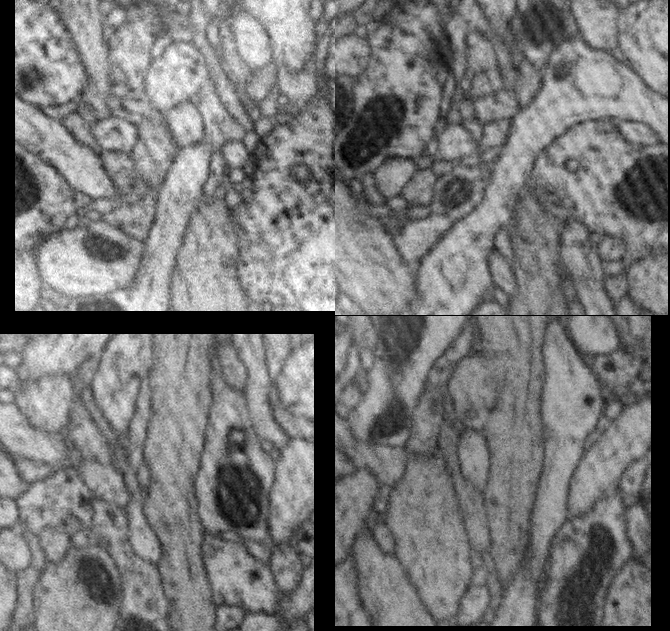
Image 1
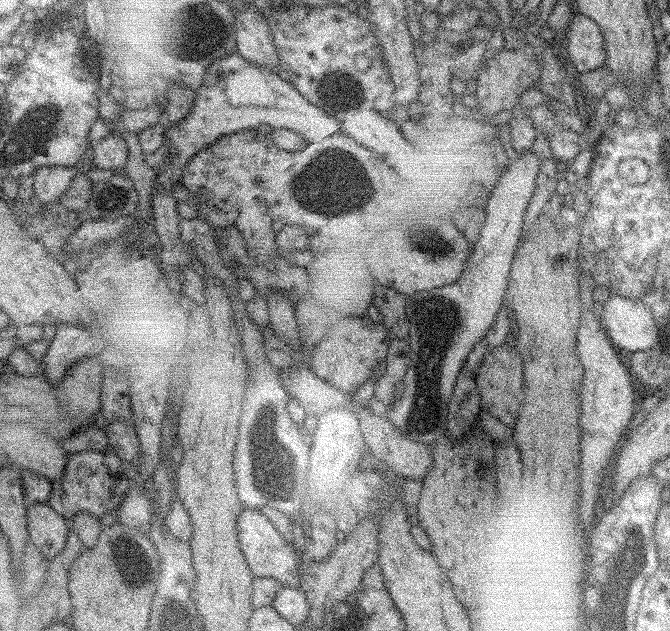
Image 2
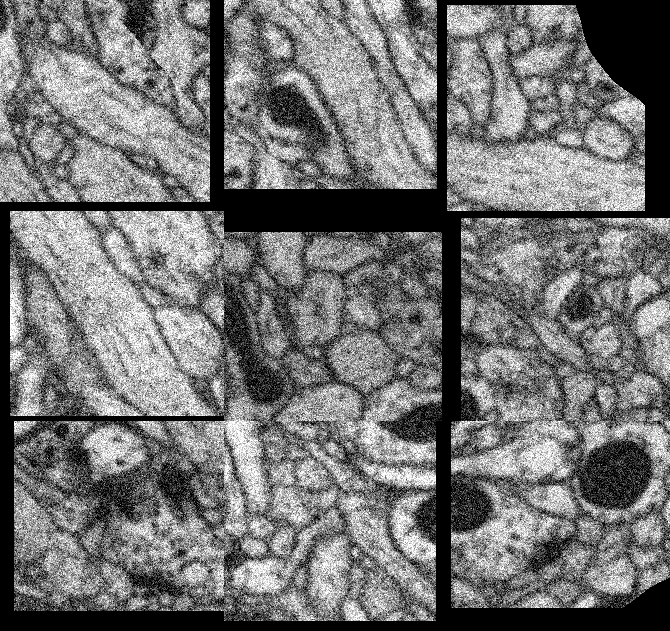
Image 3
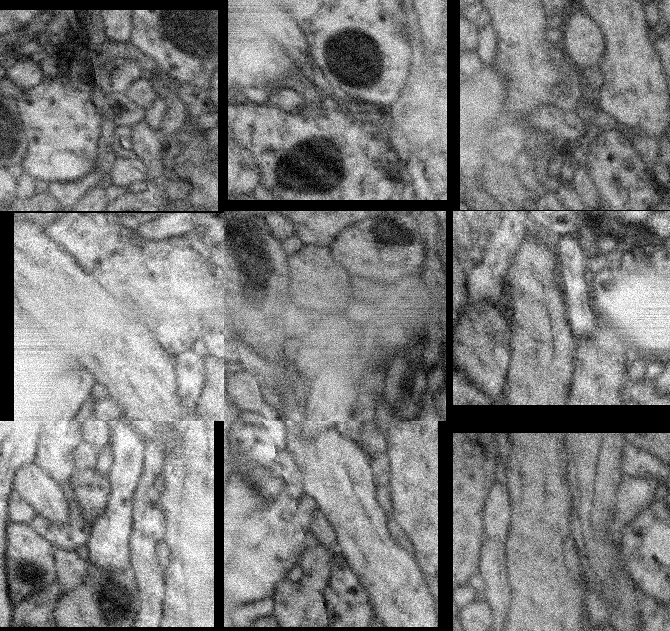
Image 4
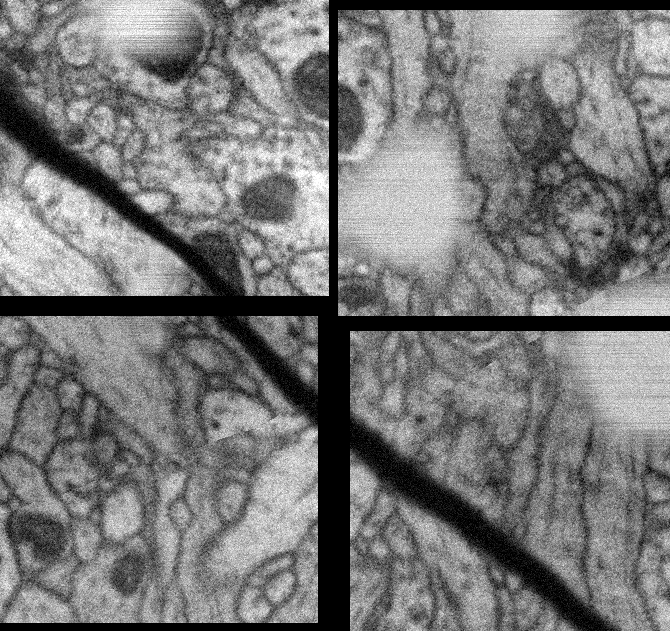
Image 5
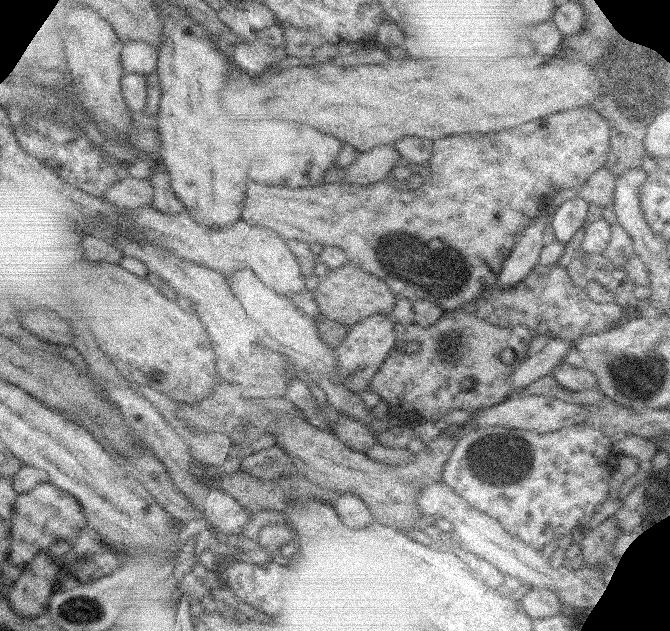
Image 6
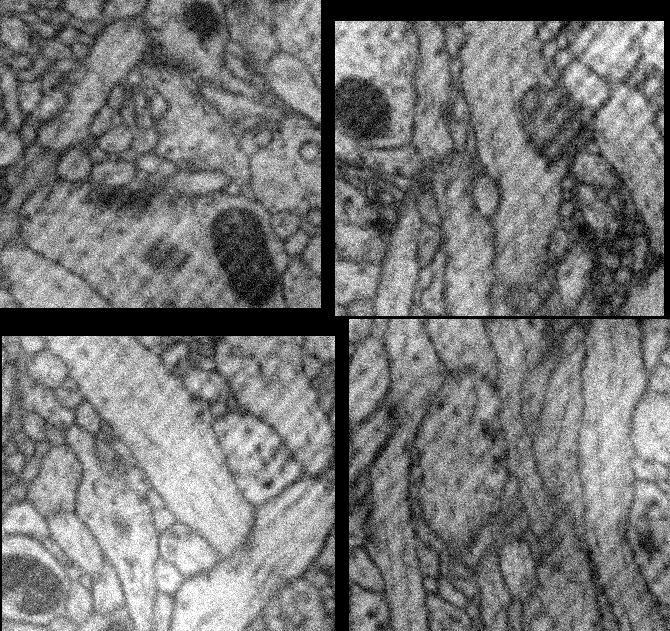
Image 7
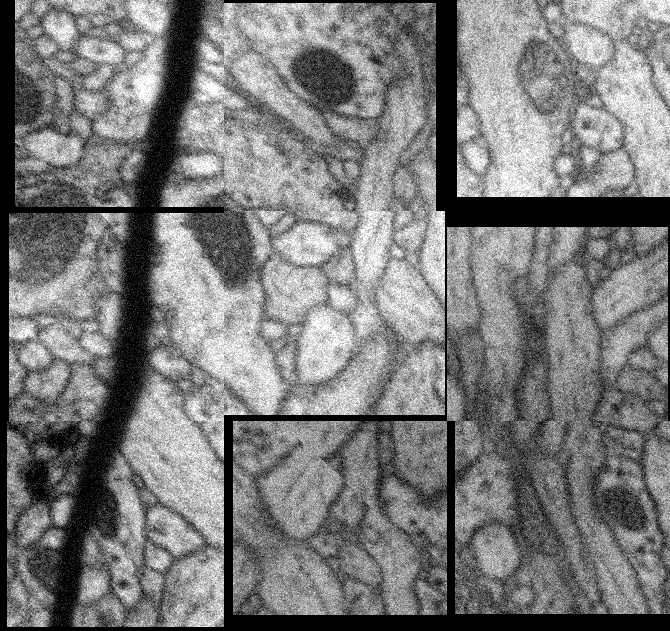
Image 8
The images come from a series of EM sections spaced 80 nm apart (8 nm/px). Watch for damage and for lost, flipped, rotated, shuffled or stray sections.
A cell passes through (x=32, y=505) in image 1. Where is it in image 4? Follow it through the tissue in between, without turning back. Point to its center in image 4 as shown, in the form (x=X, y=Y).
(x=74, y=534)

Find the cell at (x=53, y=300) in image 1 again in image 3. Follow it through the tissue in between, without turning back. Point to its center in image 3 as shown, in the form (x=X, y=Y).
(x=304, y=371)

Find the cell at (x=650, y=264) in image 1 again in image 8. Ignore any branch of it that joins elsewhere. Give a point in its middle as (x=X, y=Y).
(x=292, y=290)

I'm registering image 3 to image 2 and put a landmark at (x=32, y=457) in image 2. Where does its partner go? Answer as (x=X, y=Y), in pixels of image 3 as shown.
(x=482, y=13)

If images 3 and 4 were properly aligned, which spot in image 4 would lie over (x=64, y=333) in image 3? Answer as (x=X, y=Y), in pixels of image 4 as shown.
(x=588, y=461)

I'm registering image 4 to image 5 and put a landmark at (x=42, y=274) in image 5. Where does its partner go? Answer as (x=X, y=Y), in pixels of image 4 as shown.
(x=78, y=318)

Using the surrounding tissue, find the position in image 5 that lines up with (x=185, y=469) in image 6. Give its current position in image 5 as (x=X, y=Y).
(x=552, y=371)

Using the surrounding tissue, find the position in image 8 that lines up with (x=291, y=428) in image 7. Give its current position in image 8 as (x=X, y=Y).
(x=241, y=385)

